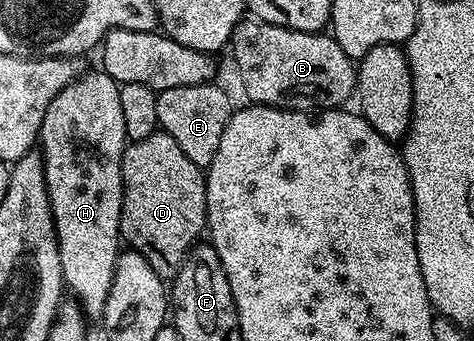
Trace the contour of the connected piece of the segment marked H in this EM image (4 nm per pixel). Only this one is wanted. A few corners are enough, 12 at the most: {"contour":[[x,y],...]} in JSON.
{"contour":[[84,71],[37,141],[63,283],[102,317],[121,251],[119,85]]}

